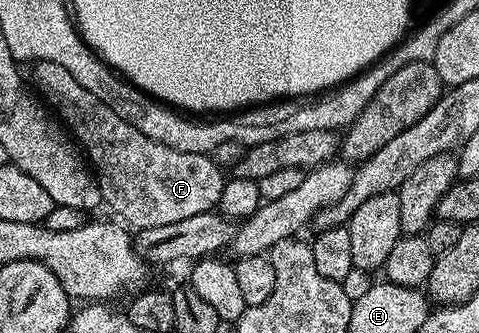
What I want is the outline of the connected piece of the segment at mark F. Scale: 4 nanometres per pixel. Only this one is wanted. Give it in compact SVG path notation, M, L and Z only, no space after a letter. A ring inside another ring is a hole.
M40 60L30 70L35 77L34 89L81 147L90 169L99 180L106 209L111 209L116 219L140 231L158 228L160 224L177 224L177 220L218 207L225 174L210 154L177 152L177 148L165 148L165 144L149 140L145 132L125 121L105 100L93 96L89 88L81 88L61 64Z

